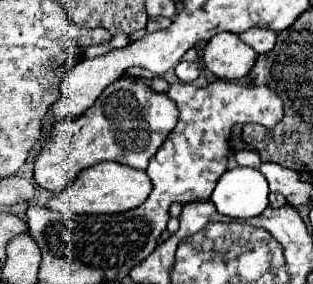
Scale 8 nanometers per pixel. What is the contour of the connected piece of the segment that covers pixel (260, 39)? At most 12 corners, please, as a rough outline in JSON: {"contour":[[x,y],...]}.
{"contour":[[250,28],[240,38],[258,54],[274,46],[276,32]]}

